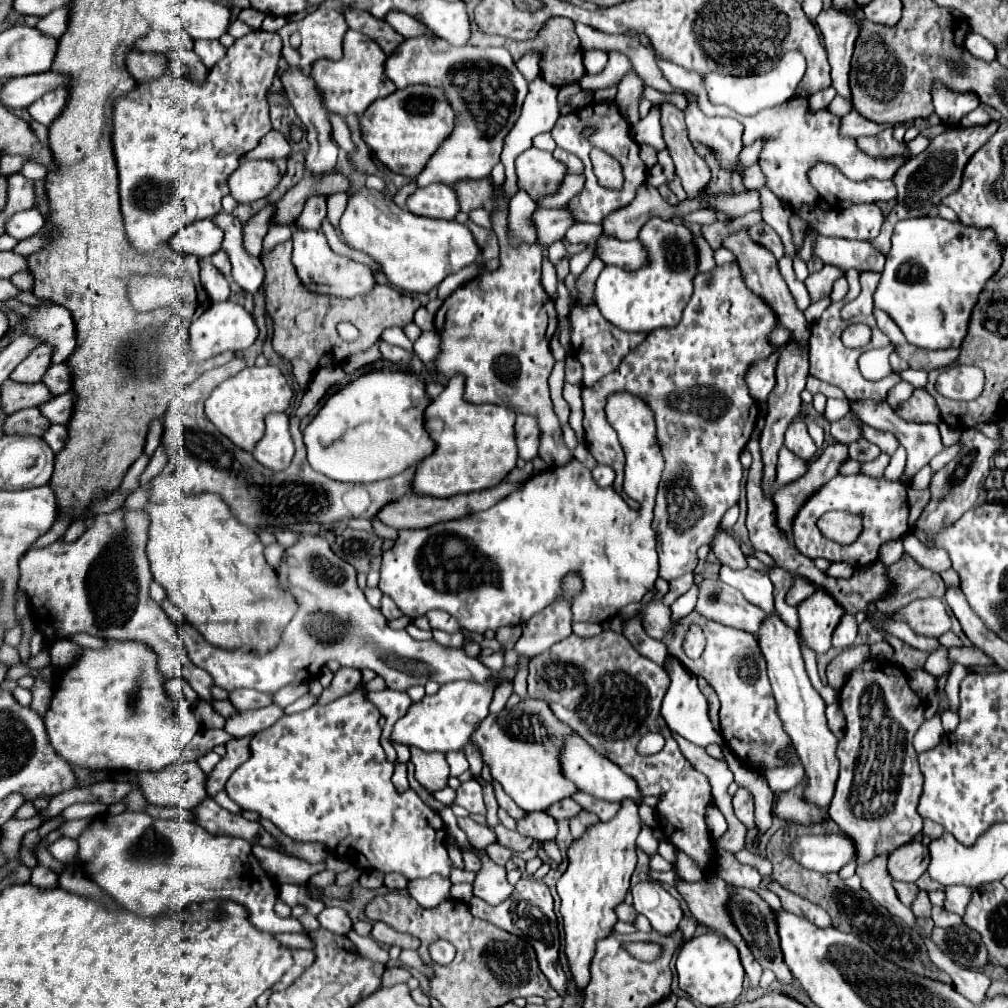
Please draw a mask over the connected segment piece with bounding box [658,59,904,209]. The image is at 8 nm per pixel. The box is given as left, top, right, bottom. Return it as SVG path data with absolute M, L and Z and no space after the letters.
M658 59L658 67L660 67L662 75L670 81L672 87L696 91L698 99L700 99L700 109L706 115L738 119L744 125L744 135L742 135L742 143L744 145L752 145L758 139L764 141L764 147L762 147L762 151L758 155L758 165L760 165L760 169L762 169L762 173L766 177L766 187L780 201L784 201L792 209L798 209L800 205L814 205L820 199L820 195L814 193L814 187L808 181L810 165L814 167L816 163L830 163L838 171L842 171L846 177L852 177L854 181L862 181L862 179L868 179L868 177L892 179L894 173L898 171L898 167L904 165L902 157L872 159L872 157L864 155L856 147L854 139L840 135L840 117L830 113L828 109L810 111L808 97L794 97L788 103L780 105L780 107L764 109L764 111L760 111L754 117L744 117L744 115L734 113L734 109L730 109L730 107L722 107L722 105L710 103L710 99L706 97L706 91L702 87L702 77L698 73L692 73L688 69L682 69L680 65L674 65L674 63L662 61L662 59Z

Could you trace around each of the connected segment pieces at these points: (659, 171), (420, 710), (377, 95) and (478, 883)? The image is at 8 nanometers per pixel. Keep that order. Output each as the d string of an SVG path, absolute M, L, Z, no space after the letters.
M659 164L648 169L647 182L656 188L666 183L666 177L664 175L663 168Z
M456 681L456 683L446 683L440 687L440 691L432 697L424 697L418 703L412 703L408 713L396 721L392 741L404 743L408 747L416 745L422 751L460 751L474 729L482 723L482 719L488 715L488 707L492 703L494 695L494 681L486 683L474 683L474 681Z
M348 31L344 37L344 57L342 59L338 61L318 59L312 65L312 77L324 93L326 109L340 117L348 117L348 115L360 117L372 101L384 99L390 93L394 93L396 85L386 77L384 61L386 61L386 53L380 49L378 43L374 43L370 37L358 31Z
M478 853L478 857L482 859L482 869L474 881L474 897L490 905L498 905L514 891L514 887L508 883L504 867L496 865L488 855Z

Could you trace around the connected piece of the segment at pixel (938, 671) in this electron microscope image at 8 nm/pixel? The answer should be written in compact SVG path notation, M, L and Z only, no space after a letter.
M940 645L934 653L930 654L930 657L926 661L926 665L924 665L924 669L926 669L928 673L932 673L934 677L946 675L946 673L951 670L947 657L948 649L945 646Z

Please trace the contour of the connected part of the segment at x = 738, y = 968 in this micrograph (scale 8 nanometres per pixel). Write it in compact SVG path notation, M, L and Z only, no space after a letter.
M716 931L696 935L692 941L688 941L678 955L676 969L682 991L686 991L694 1001L704 1003L708 1007L718 1007L736 1001L742 993L742 983L746 975L736 945Z

